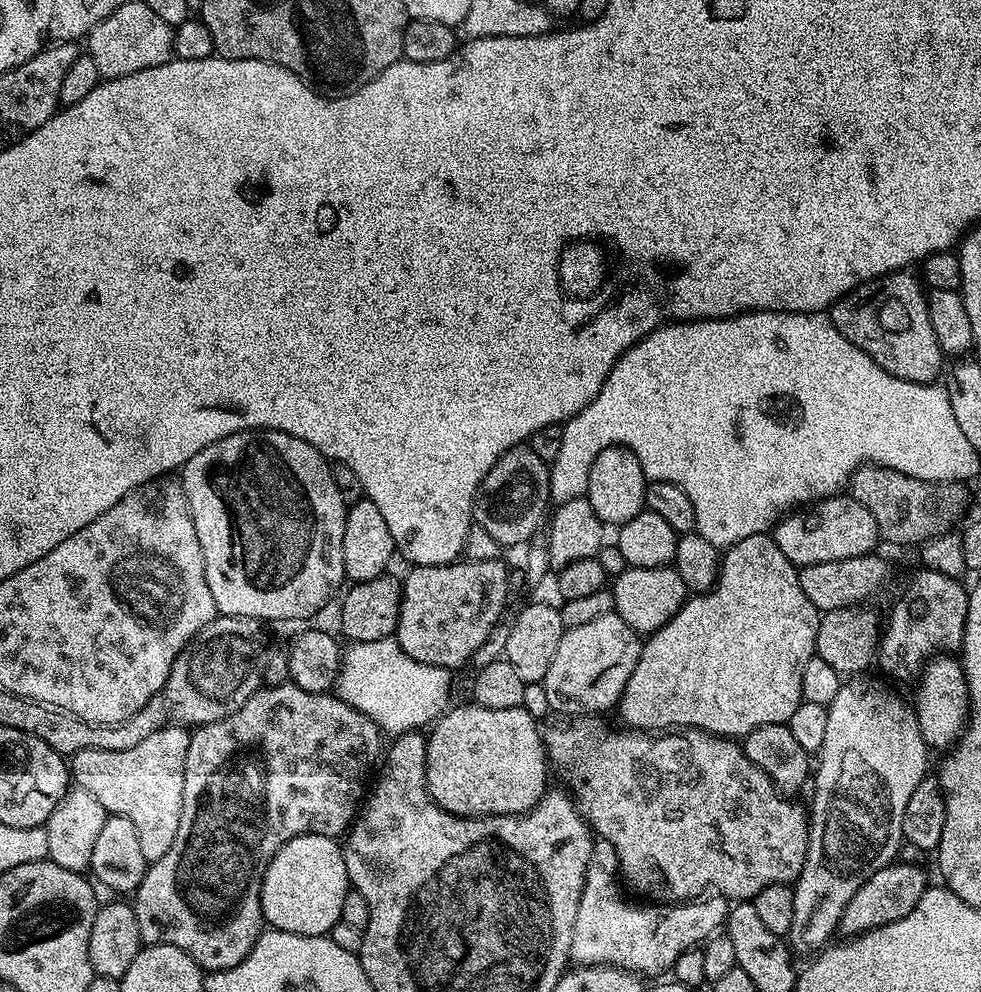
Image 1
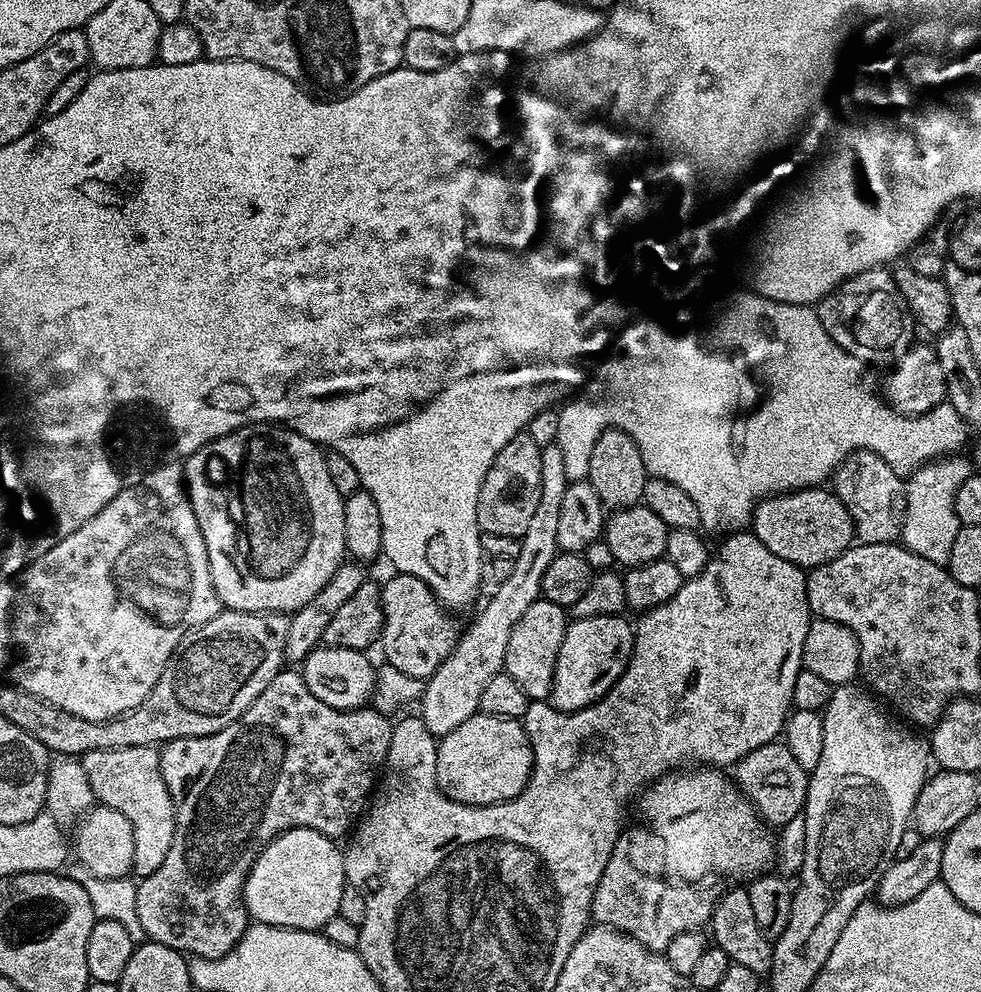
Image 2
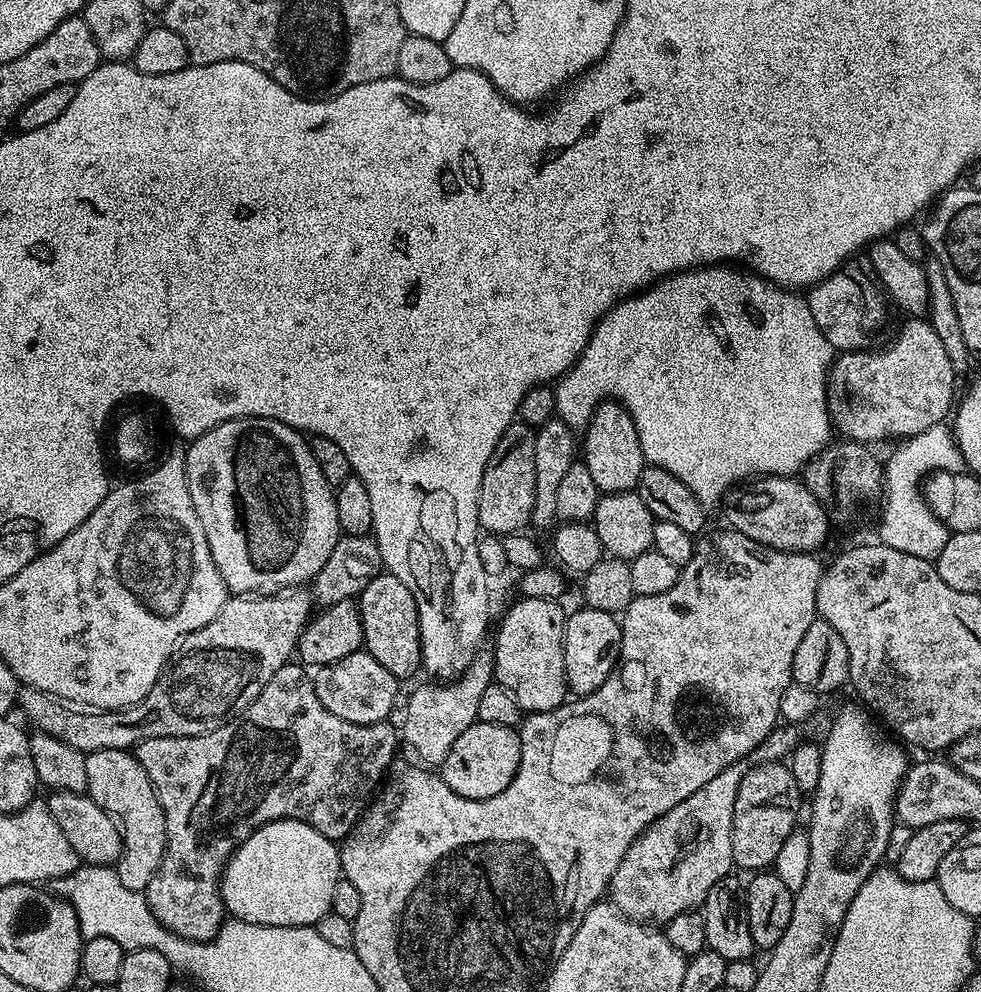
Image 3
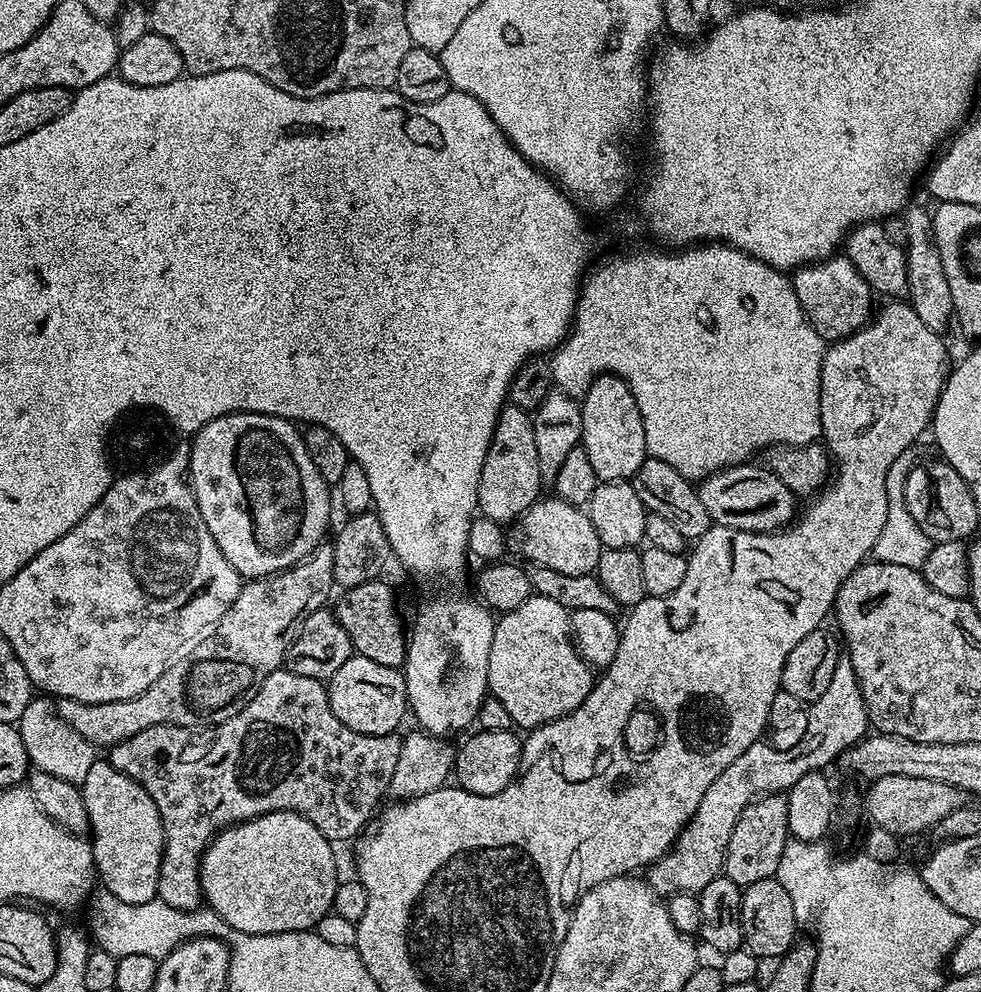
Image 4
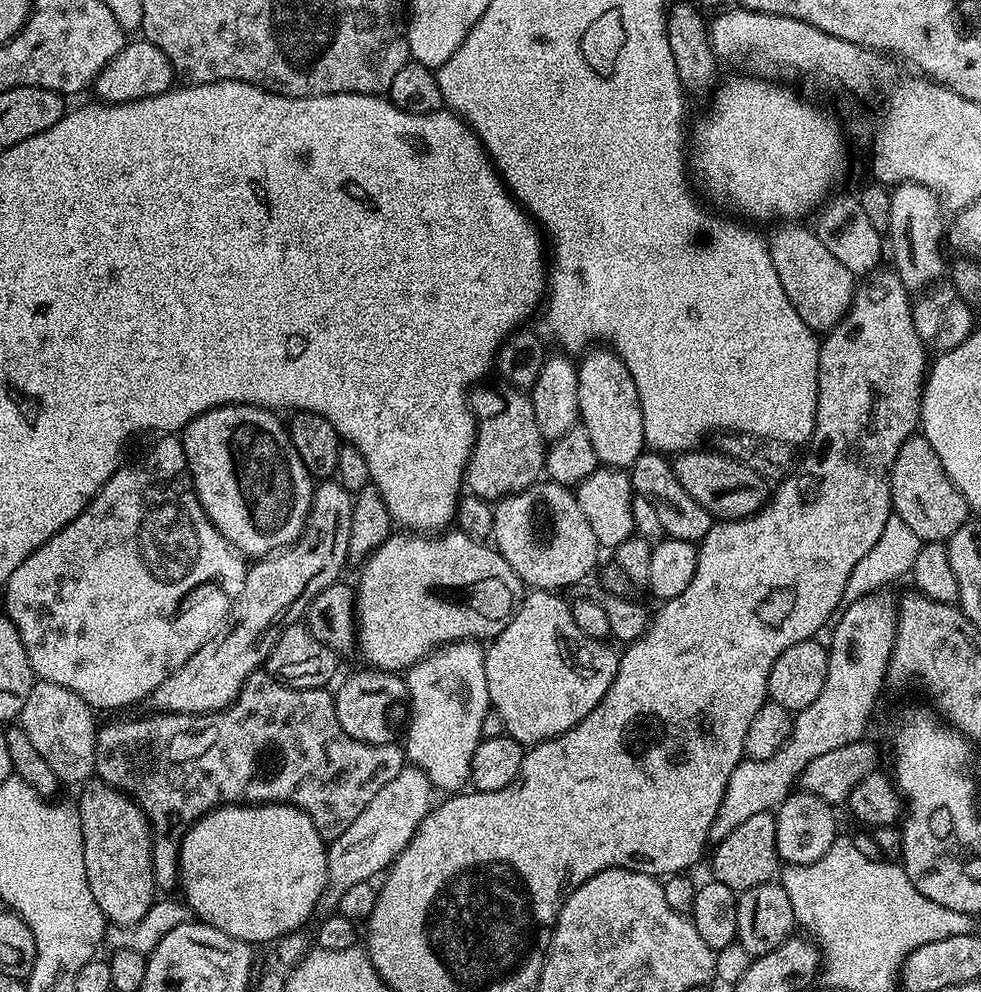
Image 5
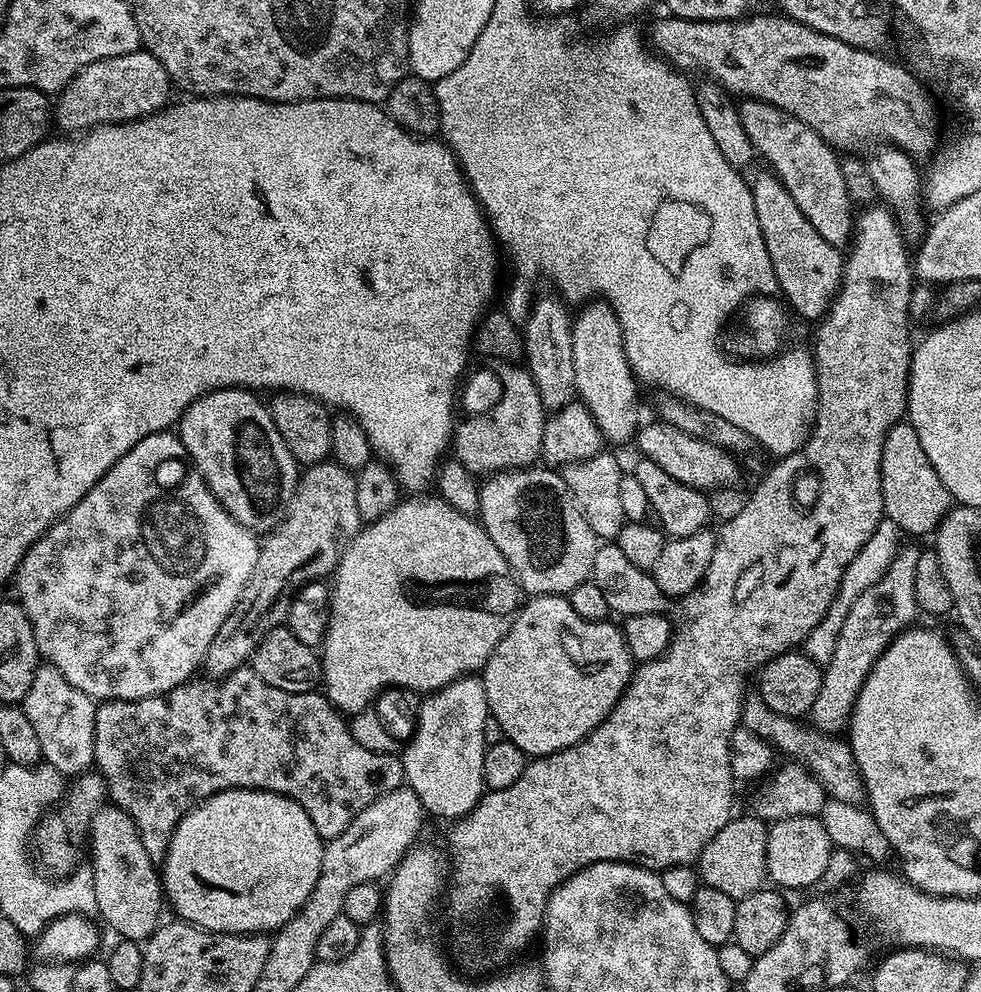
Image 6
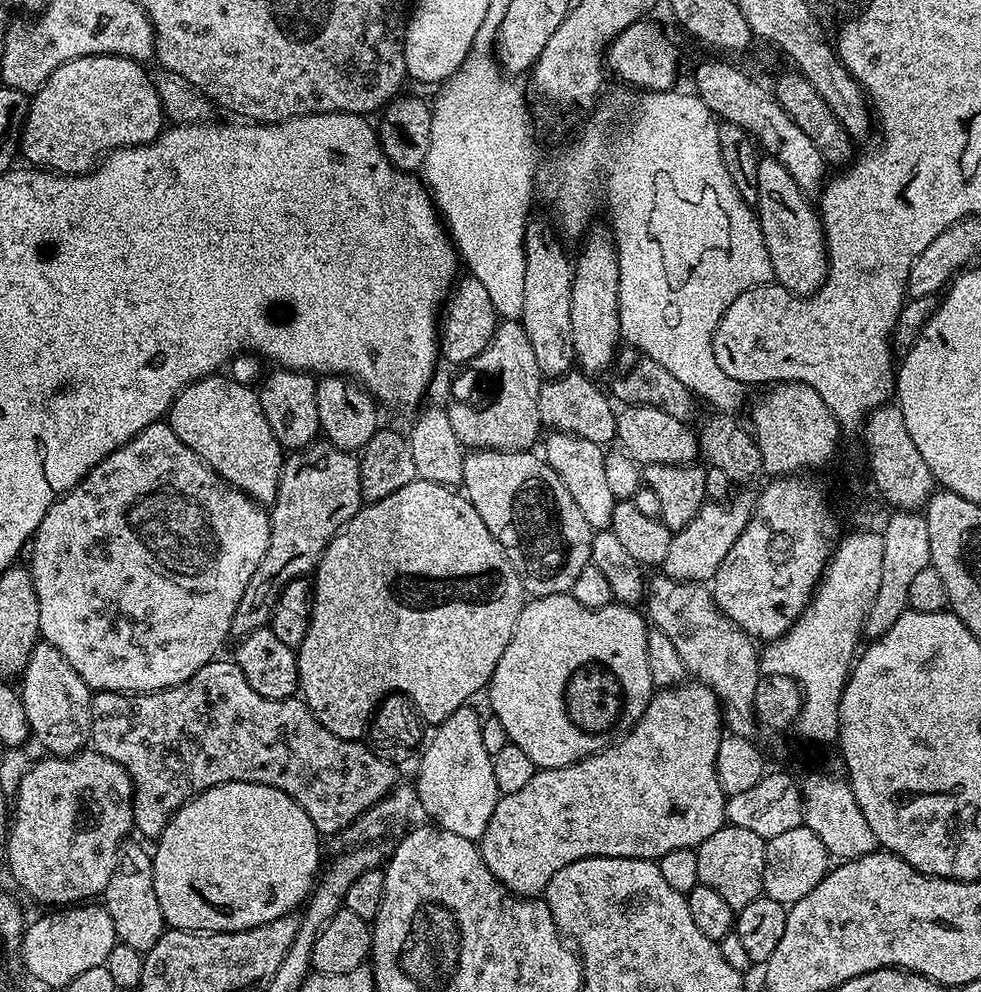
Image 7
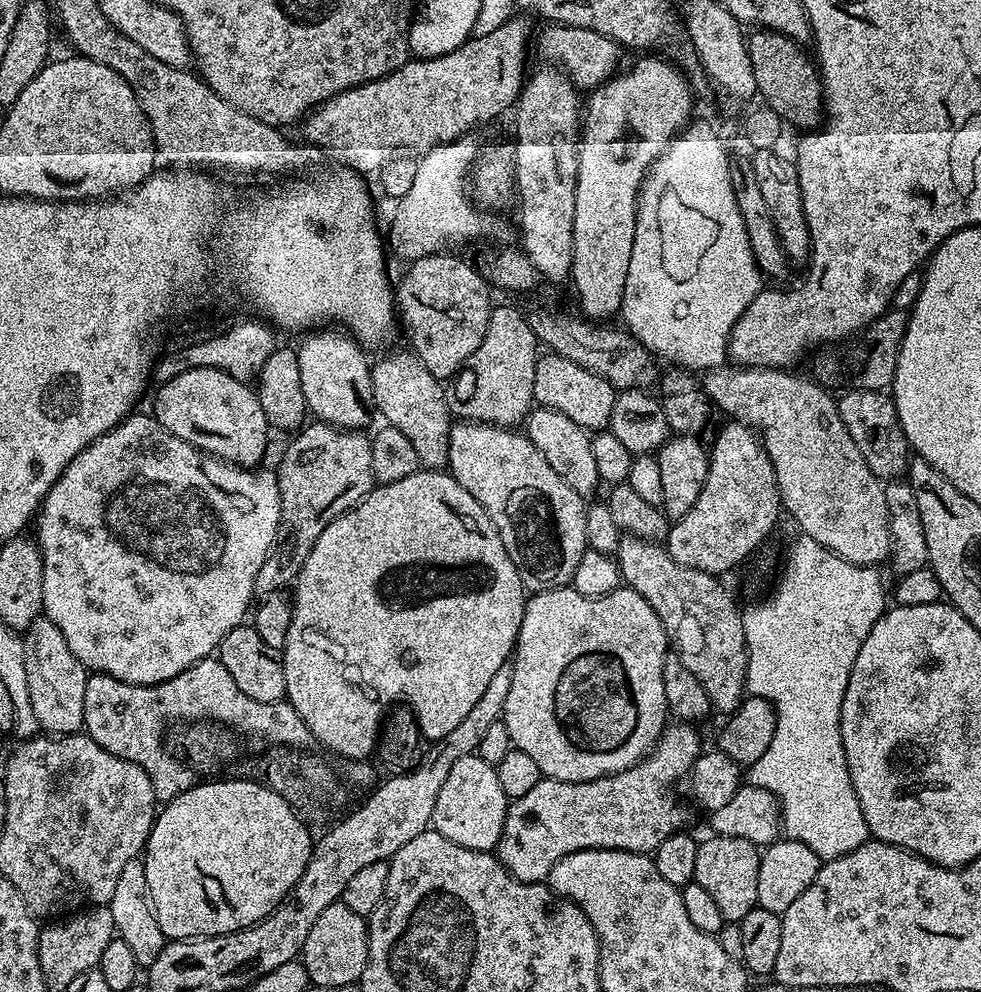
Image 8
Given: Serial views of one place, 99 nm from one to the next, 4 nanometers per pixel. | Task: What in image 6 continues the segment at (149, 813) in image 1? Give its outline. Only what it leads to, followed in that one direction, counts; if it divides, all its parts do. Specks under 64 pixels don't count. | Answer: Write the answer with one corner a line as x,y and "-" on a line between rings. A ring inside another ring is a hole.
105,806
94,814
90,829
90,852
92,848
92,877
96,912
114,931
117,937
137,942
147,941
161,927
160,907
165,907
166,897
162,887
162,876
157,865
150,862
138,838
138,826
115,806

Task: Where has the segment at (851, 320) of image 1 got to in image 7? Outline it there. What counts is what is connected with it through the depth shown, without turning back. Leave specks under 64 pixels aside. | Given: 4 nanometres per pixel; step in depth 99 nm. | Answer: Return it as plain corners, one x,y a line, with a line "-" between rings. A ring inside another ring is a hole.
765,155
758,162
758,202
754,206
760,221
766,250
770,250
770,266
774,266
775,283
796,296
813,296
824,284
828,273
828,247
824,245
824,228
817,209
794,182
790,170
773,156

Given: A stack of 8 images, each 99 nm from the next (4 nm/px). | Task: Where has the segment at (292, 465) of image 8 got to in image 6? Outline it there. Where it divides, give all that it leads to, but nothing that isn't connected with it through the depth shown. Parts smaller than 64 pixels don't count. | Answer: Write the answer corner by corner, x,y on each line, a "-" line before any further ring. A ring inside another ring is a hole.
335,462
313,464
303,469
300,482
296,486
296,494
284,519
278,527
263,537
254,574
250,574
250,582
246,582
246,590
242,590
242,598
234,606
230,618
222,622
222,630
214,634
214,642
210,642
210,650
202,665
203,671
209,677
223,678
234,670
245,667
270,629
281,627
287,621
288,611
297,592
313,580
324,580
329,574
335,573
340,555
360,533
362,527
355,482
355,475

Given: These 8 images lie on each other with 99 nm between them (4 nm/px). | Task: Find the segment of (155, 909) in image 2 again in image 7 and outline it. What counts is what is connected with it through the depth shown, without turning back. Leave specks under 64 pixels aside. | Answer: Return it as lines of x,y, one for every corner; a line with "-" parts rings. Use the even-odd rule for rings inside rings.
232,658
211,660
209,664
202,666
202,670
198,670
198,674
190,674
190,678
186,682
182,682
178,686
163,688
160,692
95,693
92,697
92,738
90,744
98,754
118,762
118,766
122,766
128,777
132,779
132,822
137,833
140,831
142,835
152,836
151,838
160,837
162,830
166,830
168,819
185,802
193,800
195,796
214,786
229,784
230,782
254,782
262,786
274,786
278,790
282,790
282,794
290,794
290,798
294,798
294,802
298,802
298,806
302,806
302,810
306,810
306,814
310,814
310,822
314,822
314,826
321,834
325,837
332,835
335,837
344,829
349,828
366,810
370,810
384,799
398,784
398,780
396,780
398,768
391,759
388,759
389,761
383,760
378,753
371,752
360,740
347,740
330,734
330,730
326,730
326,726
322,726
322,722
318,722
318,718
314,718
314,714
308,709
308,705
304,703
303,699
262,698
262,694
258,694
258,690
254,690
254,686
250,686
250,682
246,682
246,674
242,674
242,670

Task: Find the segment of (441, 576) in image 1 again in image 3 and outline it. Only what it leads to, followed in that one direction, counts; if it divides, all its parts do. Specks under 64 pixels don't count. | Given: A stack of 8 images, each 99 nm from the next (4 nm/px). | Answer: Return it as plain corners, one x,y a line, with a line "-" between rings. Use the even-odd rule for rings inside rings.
384,570
381,571
379,576
376,576
372,582
364,590
360,592
358,597
358,603
360,606
360,617
362,618
362,630
364,631
364,648
369,652
379,665
384,666
390,674
396,676
396,679
400,682
404,682
407,676
412,676
417,671
421,671
422,665
420,663
420,627
418,626
418,610
416,609
416,603
414,602
414,594
410,594
410,590
406,586
406,582
402,582
398,578
394,578
392,573

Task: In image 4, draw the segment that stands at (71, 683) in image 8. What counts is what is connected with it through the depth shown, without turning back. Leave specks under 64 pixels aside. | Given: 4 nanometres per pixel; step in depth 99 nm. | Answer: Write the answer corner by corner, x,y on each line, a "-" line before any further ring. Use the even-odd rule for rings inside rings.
33,698
26,706
26,710
22,710
18,727
22,746
26,746
29,765
35,771
54,774
54,778
62,778
62,782
78,785
84,783
86,773
98,758
98,749
90,742
86,742
86,738
82,738
82,734
74,730
74,726
62,722
51,699

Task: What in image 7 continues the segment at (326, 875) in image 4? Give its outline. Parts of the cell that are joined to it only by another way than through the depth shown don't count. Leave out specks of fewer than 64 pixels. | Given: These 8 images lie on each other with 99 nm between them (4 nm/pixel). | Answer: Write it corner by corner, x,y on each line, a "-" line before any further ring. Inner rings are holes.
230,782
219,784
193,800
188,800
168,819
166,830
155,841
156,852
151,853
152,873
154,874
154,894
158,894
158,906
162,910
162,918
169,929
178,932
241,932
251,928
260,928
266,922
274,922
274,918
295,913
307,901
321,871
320,864
321,832
310,822
310,814
290,798
290,794
282,794
274,786
262,786
254,782

